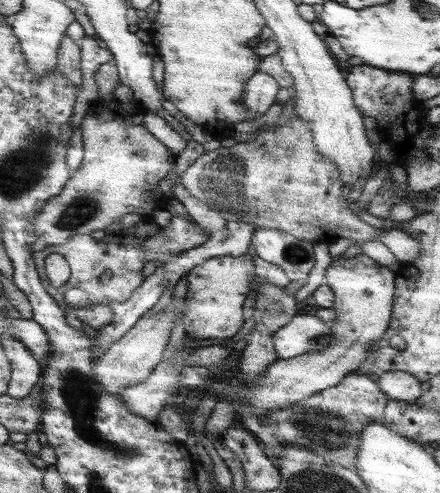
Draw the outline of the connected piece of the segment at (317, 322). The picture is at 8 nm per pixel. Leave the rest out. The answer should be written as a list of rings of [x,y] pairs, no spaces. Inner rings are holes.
[[[296,314],[284,326],[276,325],[273,345],[278,360],[320,350],[331,341],[330,327],[316,315]]]

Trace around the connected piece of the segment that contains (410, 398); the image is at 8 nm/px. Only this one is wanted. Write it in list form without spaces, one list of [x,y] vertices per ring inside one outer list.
[[[381,372],[374,374],[380,390],[389,399],[412,403],[421,395],[423,383],[407,372]]]

